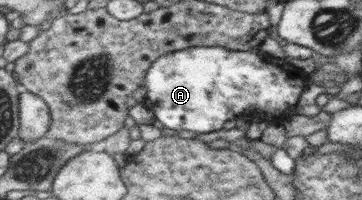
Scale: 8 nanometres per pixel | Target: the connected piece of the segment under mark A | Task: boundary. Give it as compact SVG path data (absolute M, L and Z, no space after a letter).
M224 45L187 47L159 57L148 69L144 84L148 93L144 103L155 113L157 120L175 131L215 132L225 128L225 122L240 118L245 110L251 116L265 119L267 125L283 125L295 114L308 78L310 76L301 68L287 64L285 59L265 54L256 47L249 51L225 48Z

